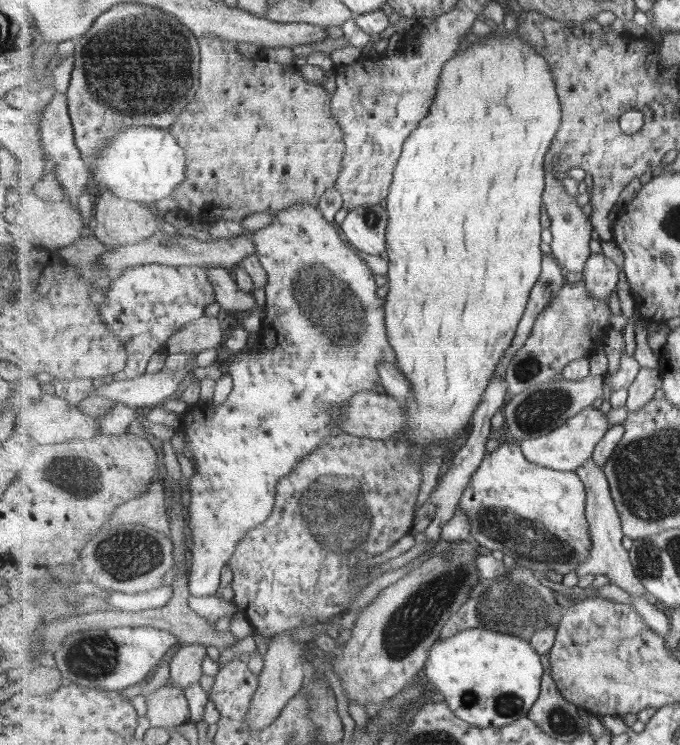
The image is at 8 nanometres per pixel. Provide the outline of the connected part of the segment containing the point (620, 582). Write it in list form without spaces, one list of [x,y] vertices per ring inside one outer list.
[[[591,458],[584,466],[581,466],[578,470],[578,476],[582,479],[582,482],[586,484],[587,504],[586,514],[587,519],[590,522],[591,540],[593,540],[593,546],[591,546],[591,552],[589,558],[583,562],[582,566],[579,566],[576,571],[579,577],[587,576],[587,574],[603,574],[606,575],[612,584],[617,584],[620,588],[623,588],[626,592],[629,592],[633,596],[643,596],[647,590],[643,587],[642,581],[631,560],[630,550],[623,548],[623,535],[622,523],[615,501],[613,501],[610,485],[607,481],[604,469],[599,467],[594,459]]]

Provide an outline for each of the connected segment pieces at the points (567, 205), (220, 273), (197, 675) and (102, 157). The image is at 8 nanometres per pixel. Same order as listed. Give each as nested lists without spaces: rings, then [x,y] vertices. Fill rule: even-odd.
[[[546,171],[546,189],[543,195],[544,206],[551,220],[551,251],[555,260],[565,272],[584,272],[587,260],[591,259],[591,232],[593,226],[590,216],[583,214],[580,206],[577,206],[575,196],[571,196],[563,186],[563,176],[555,171]]]
[[[205,267],[209,280],[216,292],[216,302],[221,310],[226,312],[254,311],[258,305],[252,292],[245,292],[239,288],[237,280],[231,278],[227,267]]]
[[[203,643],[184,644],[178,652],[169,658],[171,683],[188,690],[193,683],[198,683],[203,676],[203,660],[207,656],[207,648]]]
[[[131,125],[127,127],[123,127],[111,141],[109,141],[109,145],[105,147],[105,149],[101,149],[101,153],[97,155],[97,159],[95,160],[87,160],[87,163],[91,161],[90,168],[93,168],[91,170],[91,177],[94,179],[94,181],[97,184],[97,188],[94,190],[97,194],[100,193],[102,190],[111,190],[113,194],[117,194],[117,196],[121,196],[121,198],[125,198],[127,200],[131,201],[137,201],[141,204],[148,204],[152,205],[155,201],[160,201],[161,199],[166,199],[167,197],[174,197],[177,193],[177,187],[187,179],[187,150],[183,148],[177,142],[177,139],[175,138],[174,134],[171,133],[168,129],[164,129],[161,127],[153,127],[153,126],[147,126],[147,125]]]

